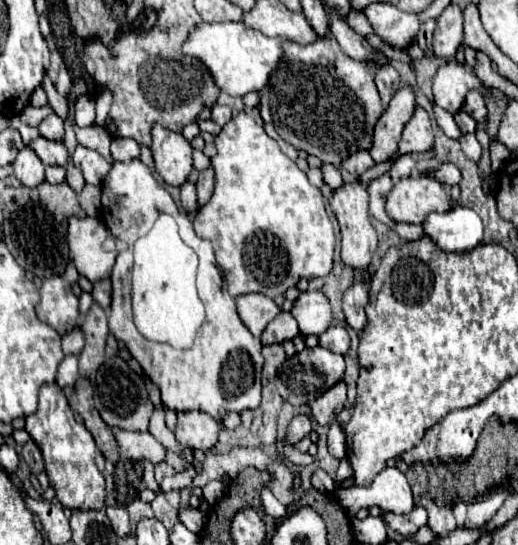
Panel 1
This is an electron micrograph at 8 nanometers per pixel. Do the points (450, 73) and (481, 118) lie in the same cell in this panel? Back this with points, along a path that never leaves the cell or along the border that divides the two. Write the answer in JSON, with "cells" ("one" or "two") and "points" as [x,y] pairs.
{"cells":"two","points":[[462,109],[469,91],[479,91],[479,93],[483,97],[485,97]]}

